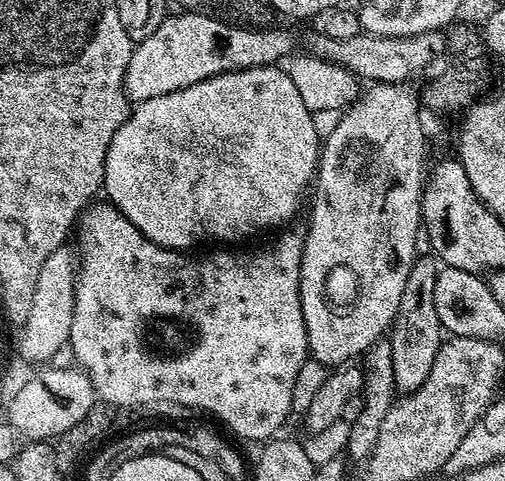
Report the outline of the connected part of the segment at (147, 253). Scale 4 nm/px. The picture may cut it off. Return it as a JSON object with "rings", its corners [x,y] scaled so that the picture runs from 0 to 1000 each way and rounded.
{"rings":[[[190,416],[176,426],[174,435],[160,443],[154,455],[154,486],[158,478],[158,511],[154,509],[154,568],[150,572],[150,613],[147,615],[147,665],[139,674],[139,699],[135,709],[139,713],[139,736],[147,746],[149,759],[164,769],[174,780],[174,788],[182,794],[182,805],[190,811],[190,825],[200,838],[212,840],[216,846],[226,844],[309,844],[315,836],[335,836],[341,844],[374,844],[380,852],[406,852],[412,861],[422,861],[436,877],[446,877],[463,900],[475,911],[493,911],[499,919],[509,923],[521,921],[525,915],[537,913],[549,900],[547,894],[562,875],[568,873],[570,861],[580,859],[578,825],[582,823],[582,794],[590,784],[590,773],[598,769],[598,761],[614,744],[610,734],[610,701],[606,699],[606,665],[598,653],[598,624],[594,622],[594,551],[602,532],[602,501],[604,489],[594,486],[580,474],[570,474],[560,480],[562,486],[549,499],[541,511],[531,511],[525,520],[507,520],[501,528],[465,528],[465,518],[459,516],[428,516],[422,528],[404,528],[398,536],[378,536],[382,530],[372,524],[358,524],[352,520],[331,520],[313,507],[305,507],[297,499],[289,499],[289,491],[281,491],[281,482],[273,478],[242,445],[234,430],[222,426],[212,416]]]}

